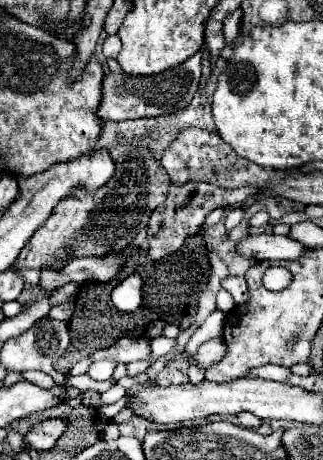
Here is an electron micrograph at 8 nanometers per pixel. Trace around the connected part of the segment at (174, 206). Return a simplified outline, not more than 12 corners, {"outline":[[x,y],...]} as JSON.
{"outline":[[210,182],[170,184],[148,222],[148,252],[182,248],[214,208],[236,206],[262,188]]}

